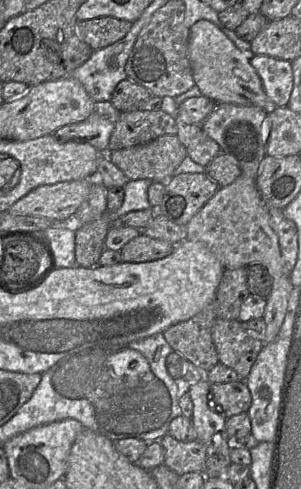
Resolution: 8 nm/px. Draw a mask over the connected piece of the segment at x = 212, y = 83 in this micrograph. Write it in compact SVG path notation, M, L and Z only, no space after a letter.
M199 20L190 29L189 60L195 85L216 104L251 105L269 112L271 101L262 81L244 54L211 21Z

